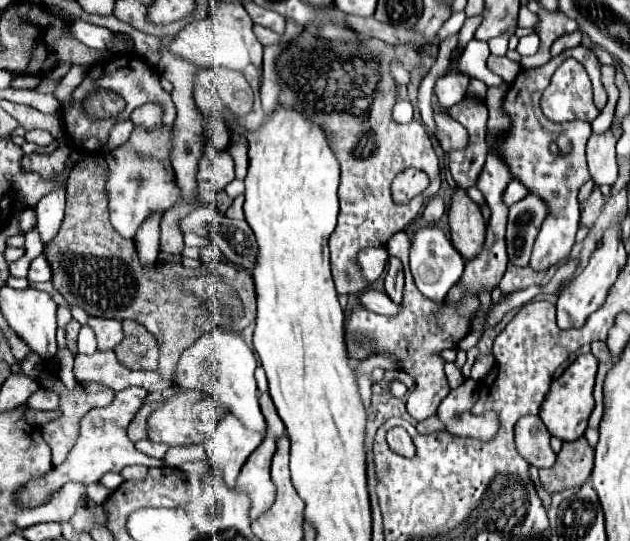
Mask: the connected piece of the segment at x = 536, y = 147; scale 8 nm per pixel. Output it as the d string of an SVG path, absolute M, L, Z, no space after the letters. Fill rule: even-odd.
M576 46L576 48L568 48L562 54L558 54L556 58L552 58L550 62L546 62L540 68L532 68L532 70L522 70L514 84L508 90L504 108L512 118L512 128L510 132L498 142L498 150L504 158L504 162L508 164L512 178L520 178L520 182L530 188L530 192L540 194L546 204L550 206L550 216L544 220L540 234L534 242L534 250L532 250L532 258L530 258L530 268L534 272L546 272L550 266L556 266L564 260L568 260L576 232L578 232L578 222L580 222L580 210L578 210L578 190L582 184L586 184L588 180L592 180L588 166L586 166L586 142L588 136L592 134L592 126L588 122L570 122L570 124L550 124L550 120L546 120L542 116L542 110L538 108L538 100L540 94L544 92L544 88L550 84L550 78L554 74L554 70L566 60L566 58L576 58L580 60L580 64L586 68L588 76L593 88L593 98L596 106L602 110L606 106L606 92L604 86L600 82L600 66L598 66L598 58L584 46ZM564 136L570 140L570 152L562 154L562 150L558 148L558 138Z

